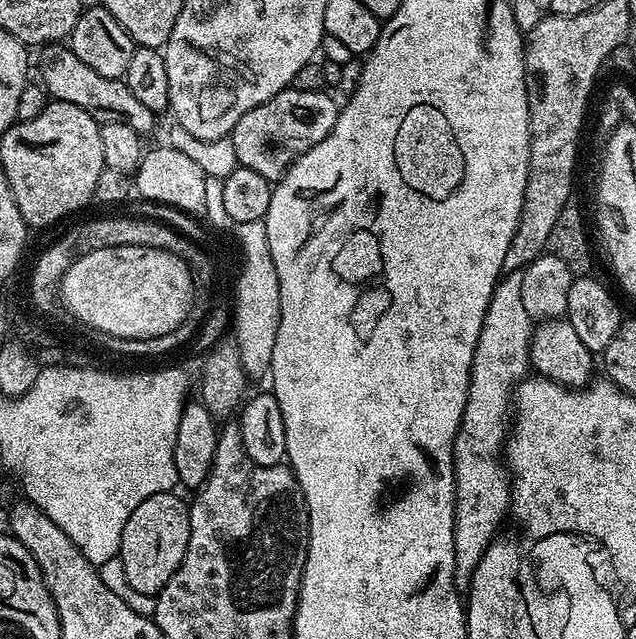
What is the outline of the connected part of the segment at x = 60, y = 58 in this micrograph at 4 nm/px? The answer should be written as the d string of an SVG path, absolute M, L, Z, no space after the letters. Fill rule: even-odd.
M48 44L38 51L39 54L39 74L41 85L48 95L56 102L68 102L77 104L85 108L90 114L97 116L100 123L116 122L117 124L129 124L141 136L155 126L156 111L145 108L137 96L127 87L126 81L118 78L106 78L100 76L98 72L93 72L89 64L77 60L77 56L72 52L67 44Z

